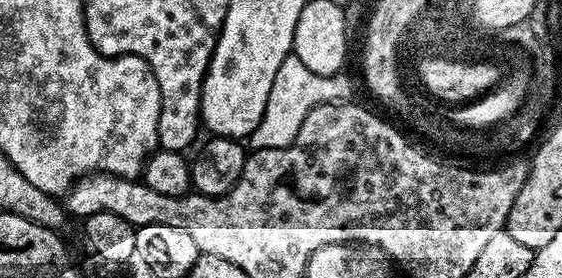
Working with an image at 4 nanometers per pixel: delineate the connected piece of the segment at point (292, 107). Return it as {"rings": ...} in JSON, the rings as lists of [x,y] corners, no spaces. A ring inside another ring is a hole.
{"rings":[[[290,56],[281,63],[277,75],[273,75],[273,87],[269,87],[269,99],[265,103],[265,111],[261,115],[261,123],[251,133],[250,148],[257,149],[284,149],[295,142],[297,131],[301,131],[301,123],[305,123],[305,115],[313,111],[318,105],[343,103],[351,93],[351,81],[344,75],[326,77],[317,75],[317,71],[309,71],[301,59]]]}

